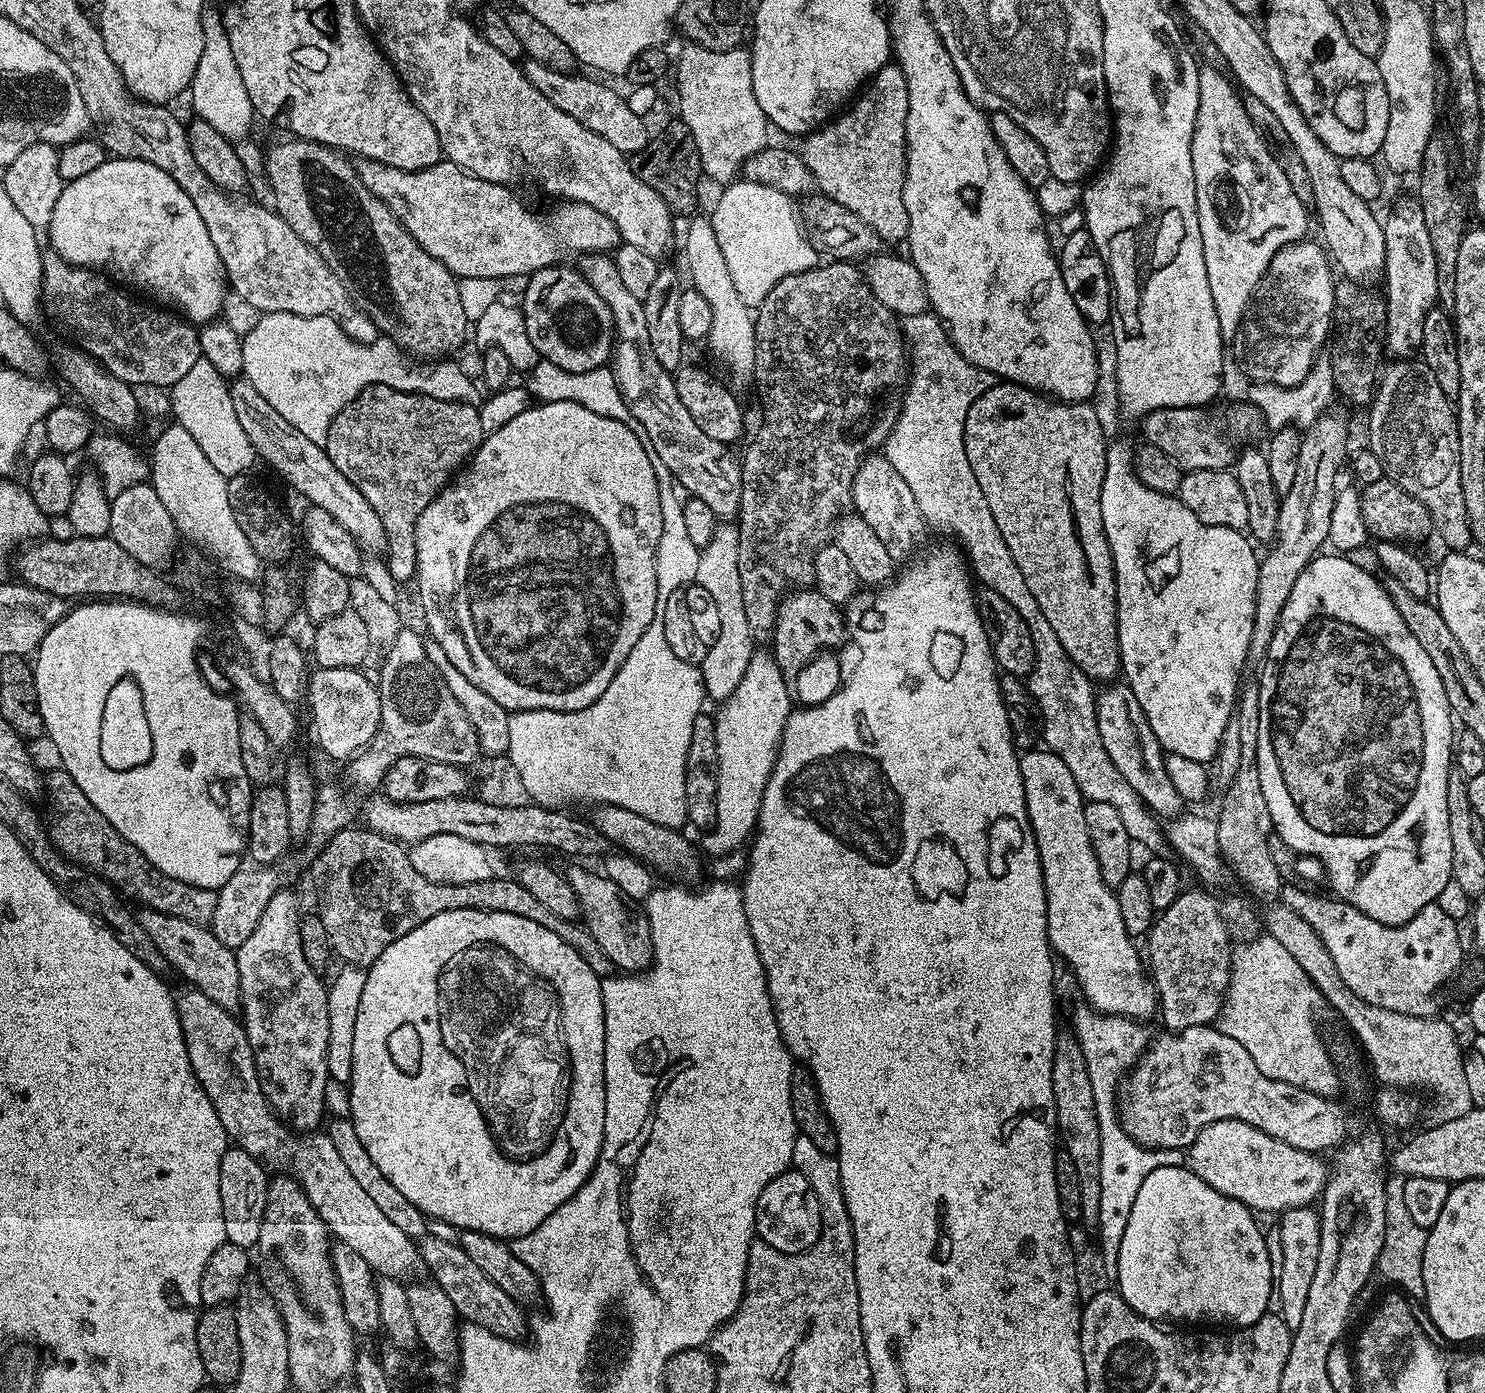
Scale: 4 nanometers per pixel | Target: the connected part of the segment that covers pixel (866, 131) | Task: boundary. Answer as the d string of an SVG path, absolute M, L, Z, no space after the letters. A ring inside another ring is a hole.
M889 62L879 68L863 85L855 100L856 105L849 112L841 111L819 130L807 133L802 147L804 162L816 179L817 189L834 202L846 206L850 214L858 214L866 226L880 235L881 241L888 243L889 240L892 244L907 241L904 151L910 94L899 64Z

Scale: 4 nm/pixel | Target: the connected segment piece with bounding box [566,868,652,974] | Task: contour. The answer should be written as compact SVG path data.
M572 868L566 872L566 879L580 907L579 919L583 927L598 942L602 954L621 973L636 974L647 969L652 962L652 931L643 911L628 896L599 871L587 872L584 868Z

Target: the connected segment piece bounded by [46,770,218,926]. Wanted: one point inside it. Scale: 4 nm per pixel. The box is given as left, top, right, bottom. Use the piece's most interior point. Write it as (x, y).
(78, 831)

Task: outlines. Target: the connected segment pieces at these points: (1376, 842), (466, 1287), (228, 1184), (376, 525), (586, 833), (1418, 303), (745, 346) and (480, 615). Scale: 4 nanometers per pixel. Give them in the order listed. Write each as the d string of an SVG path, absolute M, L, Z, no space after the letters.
M1317 555L1298 574L1294 590L1278 618L1274 638L1270 638L1268 654L1262 661L1260 672L1260 713L1258 714L1258 778L1262 782L1262 794L1266 794L1266 806L1270 806L1270 818L1278 840L1288 848L1320 860L1328 875L1328 884L1339 899L1362 910L1374 922L1405 924L1427 904L1437 903L1442 888L1452 878L1450 862L1450 818L1446 818L1446 786L1448 776L1454 770L1454 717L1447 701L1442 679L1437 669L1422 650L1395 609L1385 585L1376 581L1364 568L1359 568L1347 555Z
M425 1234L419 1237L418 1249L423 1271L425 1273L428 1271L432 1275L429 1276L431 1283L439 1286L442 1294L446 1294L450 1302L454 1302L457 1317L464 1319L465 1316L470 1323L477 1324L472 1326L477 1329L485 1328L486 1331L501 1336L499 1339L504 1342L516 1342L523 1337L520 1336L523 1332L525 1335L525 1309L512 1300L510 1294L506 1294L506 1290L494 1286L494 1282L490 1282L490 1278L486 1278L486 1274L482 1274L482 1270L474 1266L474 1262L470 1262L470 1258L460 1248L459 1243L452 1241L451 1244L440 1236Z
M230 1146L218 1158L216 1190L222 1198L224 1239L227 1243L249 1250L255 1249L259 1245L262 1218L268 1205L269 1183L270 1176L265 1165L255 1160L250 1154L246 1154L246 1150Z
M236 378L228 385L230 402L234 405L234 414L238 414L238 422L250 442L253 453L260 456L297 492L308 499L309 505L326 510L342 530L346 530L354 538L357 548L368 558L380 558L385 555L386 538L382 520L374 514L374 508L366 498L362 498L362 490L346 478L346 474L338 471L338 466L330 462L327 452L321 445L310 442L302 430L290 426L258 390L246 378Z
M383 794L373 795L369 800L372 801L364 808L363 823L372 831L389 836L391 840L399 840L405 846L422 842L422 838L434 838L434 834L458 834L458 838L470 838L470 842L483 844L489 850L537 844L540 848L553 848L564 856L603 857L610 848L607 838L587 819L579 820L565 810L546 808L542 804L492 806L468 794L409 804L399 804Z
M1415 195L1404 196L1392 209L1388 212L1388 217L1383 217L1382 223L1384 225L1384 241L1386 242L1386 258L1384 259L1384 275L1382 277L1382 295L1388 305L1388 334L1386 337L1386 348L1389 353L1393 352L1393 357L1408 358L1419 349L1422 342L1422 322L1426 318L1426 314L1437 303L1438 300L1438 270L1436 269L1436 259L1434 258L1434 250L1430 247L1430 233L1426 231L1426 218L1422 215L1422 206L1419 199Z
M693 215L692 221L688 224L688 229L684 232L684 264L688 267L688 276L691 287L706 298L707 305L710 306L710 330L706 337L706 344L712 347L712 352L733 372L736 376L752 376L754 366L754 346L756 345L756 321L753 313L738 298L738 289L734 286L734 281L730 278L730 270L726 267L726 258L722 258L722 250L718 247L718 238L714 235L714 226L707 215Z
M536 402L524 412L518 413L516 417L510 418L500 429L489 431L479 448L472 453L467 461L466 467L463 469L464 476L457 475L454 482L445 484L444 491L432 501L432 506L422 510L416 527L417 564L414 585L416 584L417 590L420 591L420 604L424 607L424 620L428 623L427 635L436 640L438 646L442 646L448 661L454 666L458 666L458 670L462 670L462 674L466 674L466 678L470 678L470 682L474 682L474 686L478 686L478 690L490 694L490 698L494 698L494 702L498 702L498 706L502 706L509 713L529 712L530 710L577 712L590 706L603 694L606 686L610 686L614 674L620 669L622 662L626 662L626 658L630 654L630 650L634 650L638 638L642 638L642 634L646 634L646 626L650 626L650 622L657 619L656 547L658 546L658 538L662 538L662 506L660 505L658 482L654 478L652 461L648 457L645 441L637 432L630 430L622 422L618 422L614 418L602 418L602 414L594 414L594 410L586 410L586 406L578 406L578 402L550 402L549 404Z

